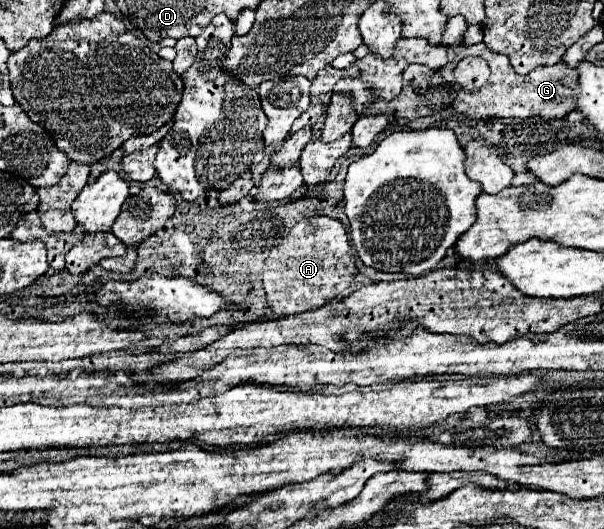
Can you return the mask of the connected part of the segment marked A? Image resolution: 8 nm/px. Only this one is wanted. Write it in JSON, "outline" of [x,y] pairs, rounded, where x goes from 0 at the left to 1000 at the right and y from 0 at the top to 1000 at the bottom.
{"outline":[[[513,410],[493,418],[480,433],[480,440],[447,471],[447,486],[437,497],[437,546],[444,577],[454,588],[450,603],[503,592],[540,577],[546,565],[556,565],[563,554],[570,554],[586,535],[586,524],[589,524],[589,482],[583,474],[570,425],[560,414],[546,410]]]}

